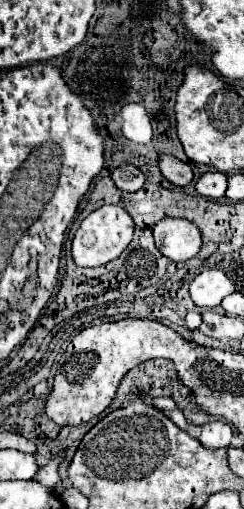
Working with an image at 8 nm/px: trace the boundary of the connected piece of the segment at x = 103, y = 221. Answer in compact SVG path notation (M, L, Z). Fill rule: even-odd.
M102 206L98 210L94 210L76 230L74 240L72 240L72 260L76 266L82 268L94 268L94 266L102 266L108 264L110 260L118 258L124 248L130 244L134 234L134 222L130 218L130 214L120 208L120 206Z

